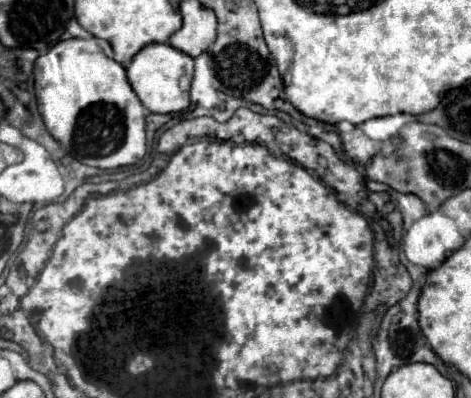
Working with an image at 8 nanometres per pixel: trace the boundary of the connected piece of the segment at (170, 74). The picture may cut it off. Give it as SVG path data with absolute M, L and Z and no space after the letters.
M147 44L139 54L135 54L131 66L127 68L127 78L143 102L143 106L151 112L157 114L171 114L171 112L181 112L189 108L189 92L183 92L179 86L181 76L185 74L185 68L193 64L193 58L171 44Z

